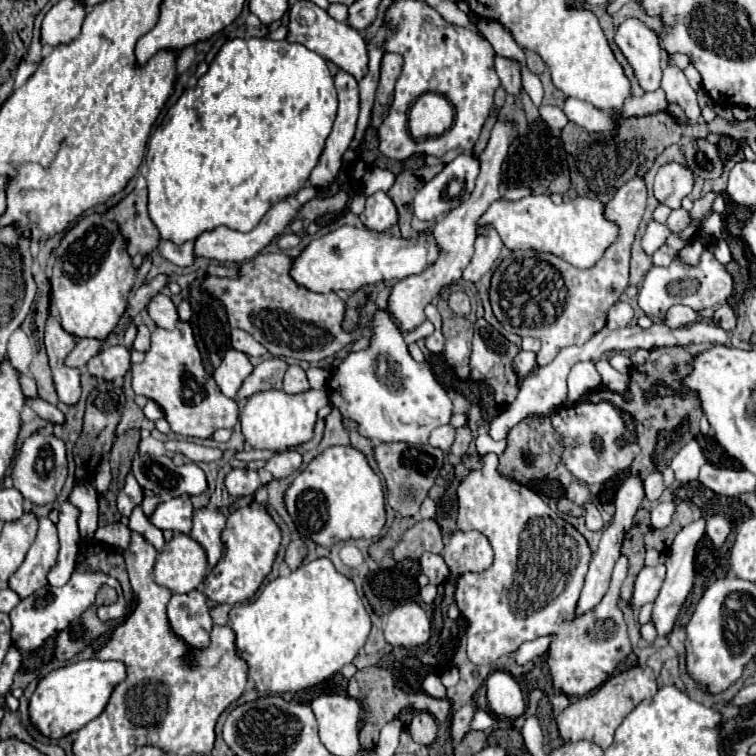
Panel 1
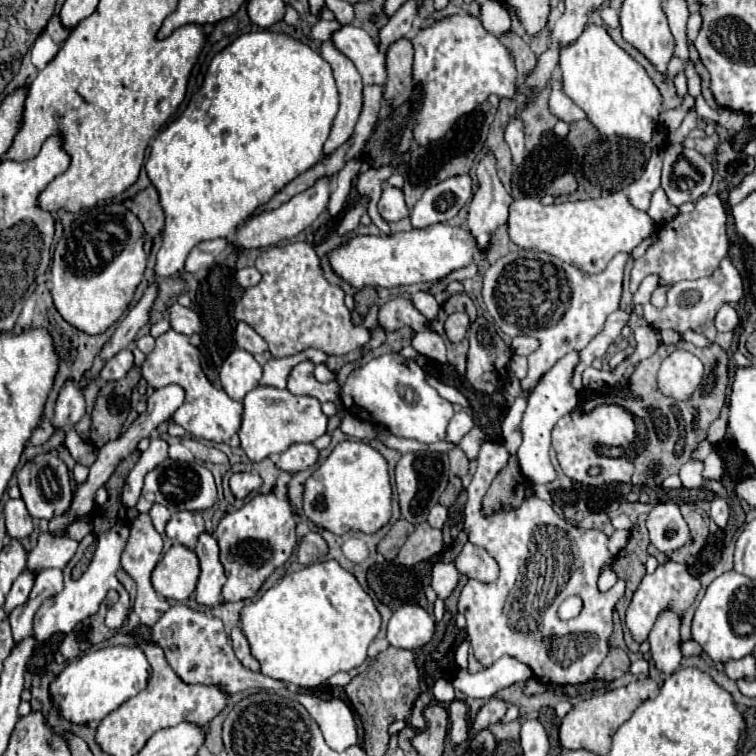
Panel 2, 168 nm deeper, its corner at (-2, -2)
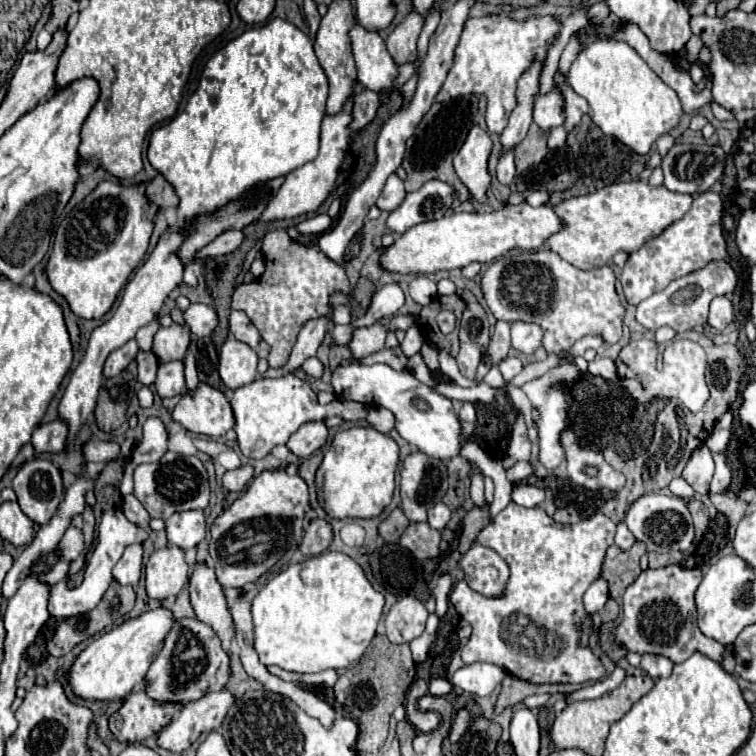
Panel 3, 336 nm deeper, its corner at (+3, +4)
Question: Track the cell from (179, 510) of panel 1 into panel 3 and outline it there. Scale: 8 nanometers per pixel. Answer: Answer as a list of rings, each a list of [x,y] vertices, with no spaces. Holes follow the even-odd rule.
[[[183,511],[177,515],[171,515],[165,521],[165,531],[169,545],[181,547],[181,549],[193,549],[205,539],[205,515],[203,511]]]

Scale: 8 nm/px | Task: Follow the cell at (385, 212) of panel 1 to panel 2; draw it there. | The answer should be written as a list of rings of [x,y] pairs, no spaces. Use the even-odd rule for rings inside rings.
[[[384,187],[382,191],[382,197],[378,201],[378,211],[382,215],[384,221],[400,221],[404,217],[410,215],[410,211],[406,209],[406,203],[404,203],[404,195],[400,189],[396,187]]]

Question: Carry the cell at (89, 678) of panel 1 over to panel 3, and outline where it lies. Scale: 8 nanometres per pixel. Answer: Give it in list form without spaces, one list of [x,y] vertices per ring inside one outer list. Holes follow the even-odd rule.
[[[161,605],[153,611],[141,613],[135,619],[127,619],[125,623],[103,633],[99,639],[91,641],[81,651],[81,655],[69,671],[69,683],[73,687],[73,693],[89,701],[113,701],[127,697],[137,683],[143,683],[149,665],[159,655],[163,641],[167,633],[173,629],[173,625],[175,617],[171,609]]]

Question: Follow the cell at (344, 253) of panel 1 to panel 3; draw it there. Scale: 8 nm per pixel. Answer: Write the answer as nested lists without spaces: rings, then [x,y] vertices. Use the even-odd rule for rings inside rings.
[[[525,201],[519,205],[505,205],[503,209],[491,213],[449,213],[437,221],[419,223],[405,235],[399,235],[397,241],[383,251],[381,265],[383,269],[395,273],[433,273],[461,269],[473,261],[495,261],[511,249],[537,251],[551,235],[559,233],[561,229],[563,219],[559,219],[553,207],[531,207]]]

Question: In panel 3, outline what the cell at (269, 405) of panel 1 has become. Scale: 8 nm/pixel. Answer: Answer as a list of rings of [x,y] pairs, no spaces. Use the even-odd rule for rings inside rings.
[[[287,373],[277,379],[255,379],[253,383],[235,389],[229,403],[235,415],[235,433],[239,449],[245,457],[251,459],[263,459],[271,453],[275,445],[287,443],[289,437],[303,423],[321,421],[333,416],[339,416],[344,421],[360,421],[367,417],[367,407],[355,401],[336,397],[327,405],[319,405],[317,393],[311,389],[311,385],[293,373]]]

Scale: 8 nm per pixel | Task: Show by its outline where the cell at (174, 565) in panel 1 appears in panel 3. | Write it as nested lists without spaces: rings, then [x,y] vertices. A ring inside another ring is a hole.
[[[165,547],[151,553],[145,565],[145,589],[151,599],[175,597],[189,581],[189,565],[179,547]]]

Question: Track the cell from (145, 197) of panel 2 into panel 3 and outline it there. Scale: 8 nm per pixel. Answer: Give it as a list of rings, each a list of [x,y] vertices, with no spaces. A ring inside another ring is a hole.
[[[157,175],[157,177],[151,181],[151,185],[147,187],[147,197],[151,199],[151,203],[155,203],[155,205],[161,207],[161,209],[179,205],[179,197],[177,197],[175,189],[171,187],[171,183],[169,183],[163,175]]]

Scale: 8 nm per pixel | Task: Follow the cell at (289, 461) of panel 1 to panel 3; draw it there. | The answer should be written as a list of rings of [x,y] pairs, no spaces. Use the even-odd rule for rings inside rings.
[[[311,421],[301,425],[299,431],[291,435],[287,447],[299,457],[309,457],[313,451],[321,449],[327,443],[327,437],[329,437],[329,429],[325,421]]]

